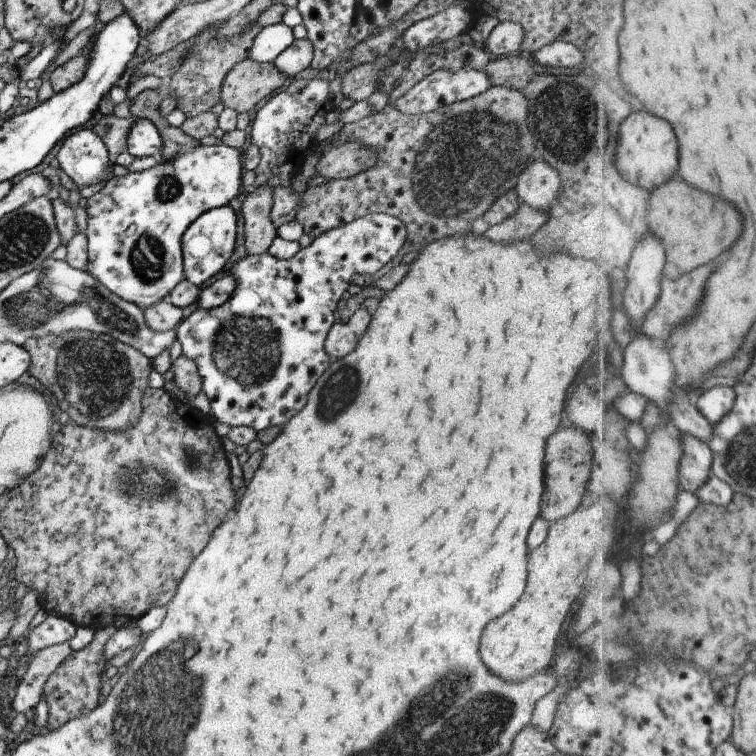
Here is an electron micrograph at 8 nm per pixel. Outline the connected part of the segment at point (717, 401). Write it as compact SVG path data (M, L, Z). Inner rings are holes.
M715 386L699 398L696 406L715 425L734 407L736 398L734 387Z

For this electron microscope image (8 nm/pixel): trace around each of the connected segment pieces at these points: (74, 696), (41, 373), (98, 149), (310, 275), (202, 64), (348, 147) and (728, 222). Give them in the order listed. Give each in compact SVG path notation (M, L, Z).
M111 625L99 627L94 632L93 638L83 648L78 651L72 650L68 657L48 675L42 692L49 708L46 719L49 729L55 730L69 719L86 715L97 706L101 687L98 676L105 664L102 657L102 646L116 630L119 629Z
M69 331L61 336L29 337L22 347L28 352L28 372L57 400L71 422L104 431L123 430L134 425L147 386L151 361L132 346L109 335Z
M81 128L64 138L56 158L59 170L79 188L97 184L112 172L104 142L91 129Z
M369 213L313 237L313 240L307 246L300 248L291 258L278 259L265 252L260 255L246 254L232 264L230 275L235 279L236 283L229 298L223 304L211 310L197 308L187 310L185 317L174 328L175 337L181 348L180 354L192 360L197 367L202 384L201 390L209 399L209 412L211 412L215 420L230 427L250 427L255 432L259 432L259 430L263 430L268 426L283 426L294 414L297 414L306 403L307 395L313 388L313 384L316 383L321 373L332 362L323 350L323 341L329 327L336 321L336 312L341 307L341 294L347 290L347 286L351 283L350 279L357 273L366 276L379 271L396 256L405 240L406 228L398 218L381 213Z
M271 4L257 19L249 23L239 34L232 36L230 39L214 37L213 33L217 30L218 26L202 28L203 34L195 35L193 39L187 42L189 46L186 48L186 53L182 56L180 64L169 77L168 94L175 99L176 108L181 109L186 118L209 111L211 106L220 100L220 86L225 73L234 64L247 58L252 40L261 28L273 23L282 22L284 10L285 6Z
M351 141L319 153L315 172L327 181L344 179L365 169L367 165L363 163L367 161L373 163L375 160L374 153L370 149L360 147Z
M685 180L661 186L649 204L649 226L667 248L665 276L683 276L703 264L715 262L741 236L741 216L735 204L713 194L703 194Z

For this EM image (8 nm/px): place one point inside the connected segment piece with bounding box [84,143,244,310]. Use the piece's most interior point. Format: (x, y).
(135, 222)

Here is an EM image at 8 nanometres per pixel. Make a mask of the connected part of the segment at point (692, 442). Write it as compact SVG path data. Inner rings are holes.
M684 433L685 458L681 458L681 488L697 492L711 477L714 454L707 441Z

